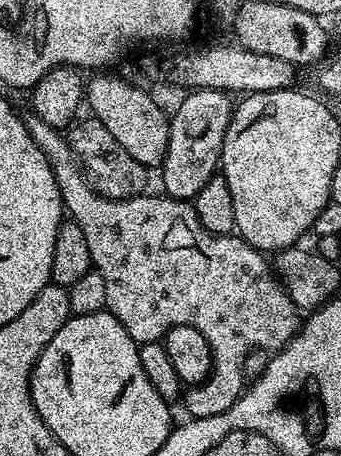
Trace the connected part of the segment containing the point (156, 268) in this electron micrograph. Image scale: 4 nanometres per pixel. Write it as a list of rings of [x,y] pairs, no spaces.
[[[33,114],[27,117],[26,123],[29,134],[34,142],[38,142],[54,170],[67,215],[82,226],[86,246],[90,246],[93,269],[106,278],[106,302],[112,315],[122,322],[126,334],[130,334],[137,345],[163,341],[173,326],[194,326],[194,330],[202,330],[206,342],[210,342],[212,374],[205,383],[189,387],[183,393],[182,405],[192,418],[210,418],[225,412],[240,397],[245,383],[244,363],[248,349],[285,348],[302,323],[301,317],[296,317],[296,303],[281,286],[269,257],[240,239],[239,235],[210,234],[206,226],[198,222],[195,207],[189,201],[174,200],[167,194],[141,194],[128,200],[107,200],[100,193],[93,192],[91,184],[84,179],[76,155],[68,145],[68,137],[61,129],[46,126],[46,122]]]

